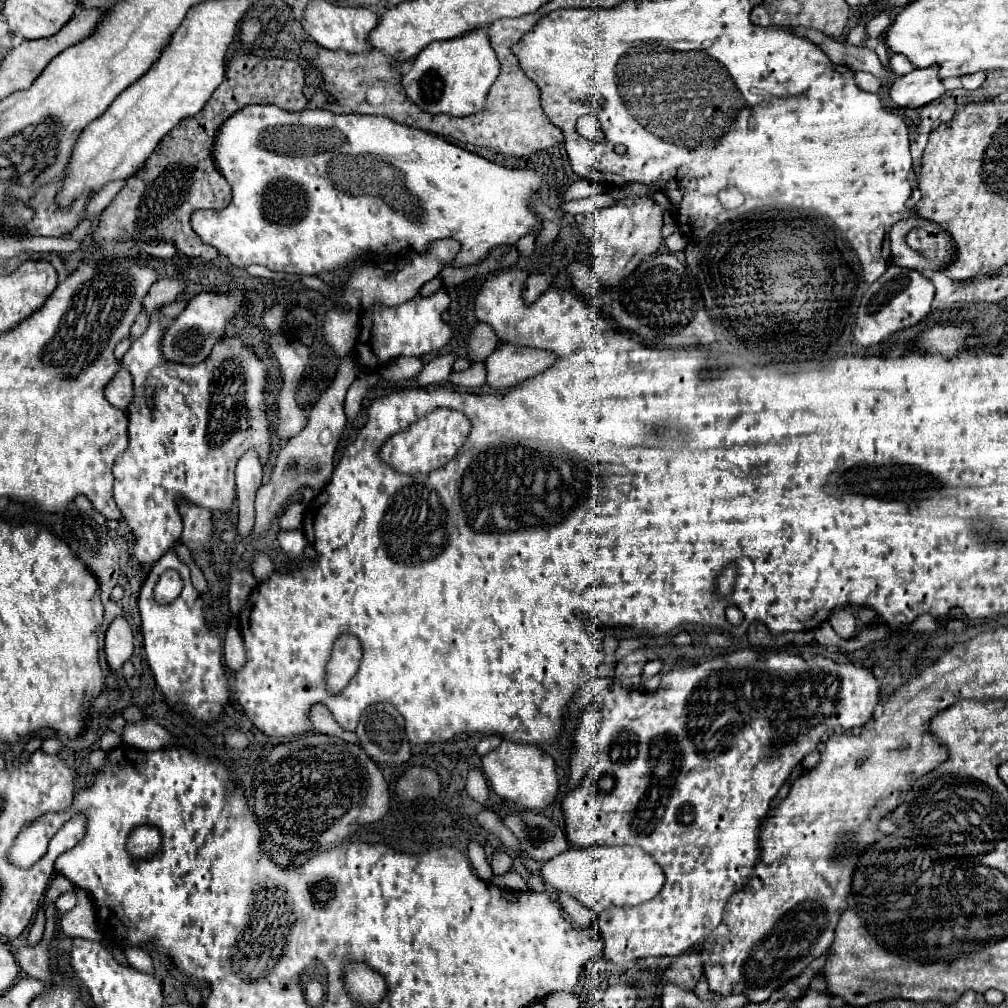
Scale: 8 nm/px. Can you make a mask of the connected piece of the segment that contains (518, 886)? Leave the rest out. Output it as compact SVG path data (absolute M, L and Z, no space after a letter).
M514 870L508 872L508 874L504 874L504 876L494 876L492 882L494 882L496 886L500 886L500 888L514 890L514 892L524 892L524 890L528 890L526 880L524 880L518 872L514 872Z

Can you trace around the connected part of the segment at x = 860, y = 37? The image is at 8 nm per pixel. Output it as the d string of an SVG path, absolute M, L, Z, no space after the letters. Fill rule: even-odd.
M858 26L858 28L852 28L850 34L846 36L846 42L848 44L854 44L854 46L868 46L866 42L866 28L864 26Z

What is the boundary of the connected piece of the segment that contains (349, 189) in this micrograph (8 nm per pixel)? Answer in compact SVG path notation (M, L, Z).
M246 106L238 110L234 116L230 116L216 132L214 148L212 148L212 158L218 168L218 172L228 180L232 188L232 202L220 210L220 212L206 212L206 210L196 210L192 212L192 228L194 232L206 242L212 244L220 254L224 254L232 264L236 266L250 266L250 264L262 264L270 270L278 272L294 272L294 274L312 274L318 276L322 272L332 272L338 268L348 266L360 256L368 256L374 260L384 260L388 258L388 248L392 254L392 244L422 252L426 250L426 244L430 240L440 240L440 238L456 238L462 242L462 250L458 258L452 262L452 266L466 266L466 264L478 264L490 248L498 244L516 244L522 236L526 236L532 228L542 228L542 224L536 220L536 216L530 212L528 200L534 190L542 186L544 176L534 170L510 170L504 166L498 166L494 162L488 162L480 158L478 154L472 154L468 150L462 150L454 144L444 142L438 136L432 136L424 130L410 128L406 124L398 124L390 118L384 116L360 116L360 114L334 114L328 110L302 110L302 112L286 112L280 110L278 106Z

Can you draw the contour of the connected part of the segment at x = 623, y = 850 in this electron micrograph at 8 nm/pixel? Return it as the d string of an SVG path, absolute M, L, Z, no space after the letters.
M638 846L568 848L554 856L554 860L544 862L540 874L546 884L570 894L596 916L612 906L636 906L648 902L664 886L664 870Z

